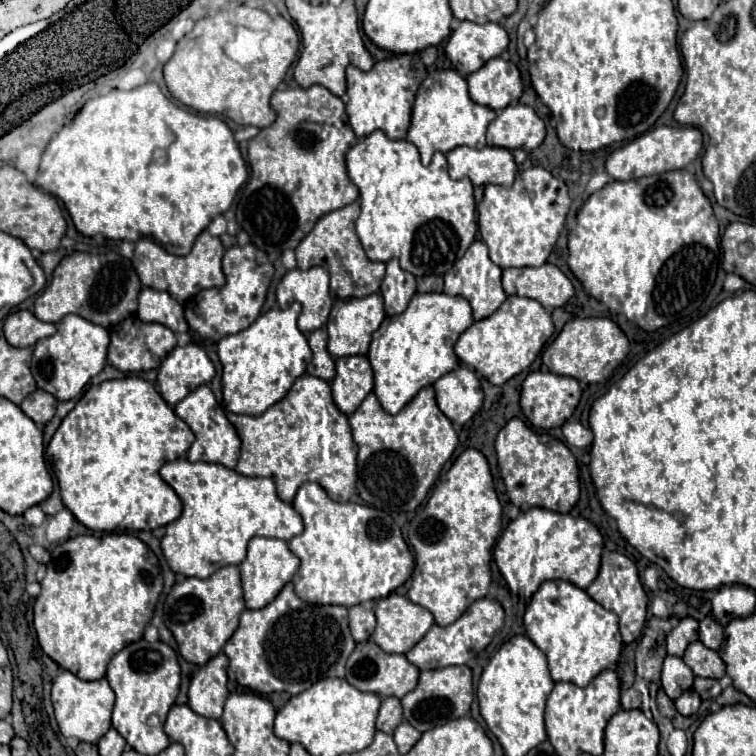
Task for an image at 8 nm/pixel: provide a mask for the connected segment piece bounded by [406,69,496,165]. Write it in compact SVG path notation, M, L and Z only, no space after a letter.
M452 69L432 71L422 81L422 85L416 93L412 125L408 129L406 141L414 143L418 147L422 163L428 165L436 151L448 153L460 145L468 145L474 149L486 147L486 127L494 119L494 115L496 115L494 109L490 109L486 105L478 105L470 99L468 83L462 75L458 75Z

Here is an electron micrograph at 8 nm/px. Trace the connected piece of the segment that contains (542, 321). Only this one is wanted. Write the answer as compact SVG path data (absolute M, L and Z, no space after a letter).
M510 295L496 313L486 319L474 321L456 341L458 359L474 369L478 375L486 377L494 385L504 385L514 375L522 373L538 357L546 341L554 333L554 323L550 313L534 299Z

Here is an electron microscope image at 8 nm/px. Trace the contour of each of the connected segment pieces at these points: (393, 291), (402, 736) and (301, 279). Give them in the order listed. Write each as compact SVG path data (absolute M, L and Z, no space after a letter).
M390 259L386 263L386 277L380 293L386 303L386 315L398 315L408 307L412 295L416 293L416 279L408 271L400 269L398 259Z
M402 721L394 731L394 741L398 745L400 755L406 755L416 745L418 739L420 739L420 731L416 731L408 721Z
M312 267L310 271L292 269L280 281L276 297L282 309L298 301L302 305L298 327L302 333L312 333L326 325L332 309L330 273L324 267Z

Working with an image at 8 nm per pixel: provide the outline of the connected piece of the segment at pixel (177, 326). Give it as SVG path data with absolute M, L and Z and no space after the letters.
M148 287L138 297L138 317L146 323L162 323L174 333L186 333L190 329L184 319L184 307L172 295Z

